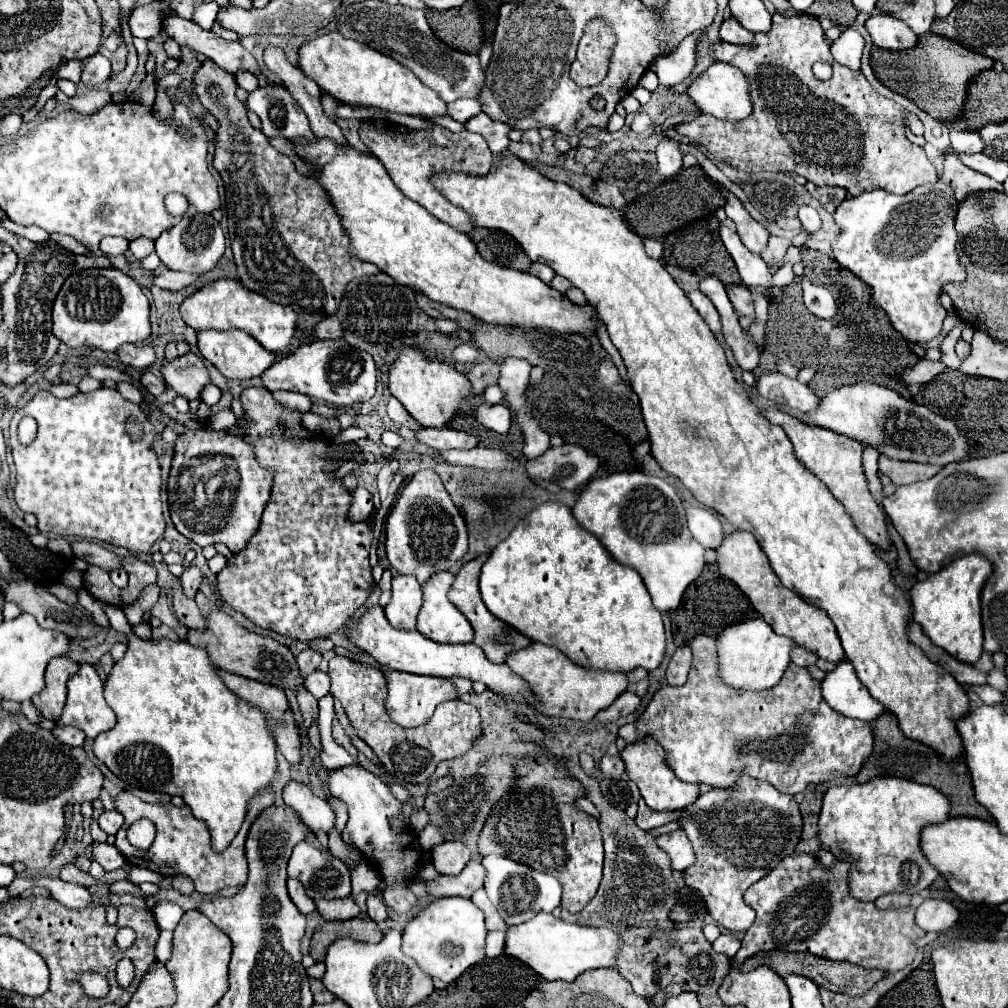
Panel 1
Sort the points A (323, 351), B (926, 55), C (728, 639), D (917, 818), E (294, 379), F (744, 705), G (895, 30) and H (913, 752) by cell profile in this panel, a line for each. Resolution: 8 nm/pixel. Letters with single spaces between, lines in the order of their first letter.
A E
B
C
D
F
G
H

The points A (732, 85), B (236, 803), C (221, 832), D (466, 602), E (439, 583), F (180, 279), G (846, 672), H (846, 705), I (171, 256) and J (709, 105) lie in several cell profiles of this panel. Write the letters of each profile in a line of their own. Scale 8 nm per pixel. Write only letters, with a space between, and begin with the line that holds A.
A J
B C
D
E
F
G H
I

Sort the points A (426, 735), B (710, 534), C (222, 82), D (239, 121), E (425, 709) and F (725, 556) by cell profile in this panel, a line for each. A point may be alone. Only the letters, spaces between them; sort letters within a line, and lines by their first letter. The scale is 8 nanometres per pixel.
A
B
C D
E
F

